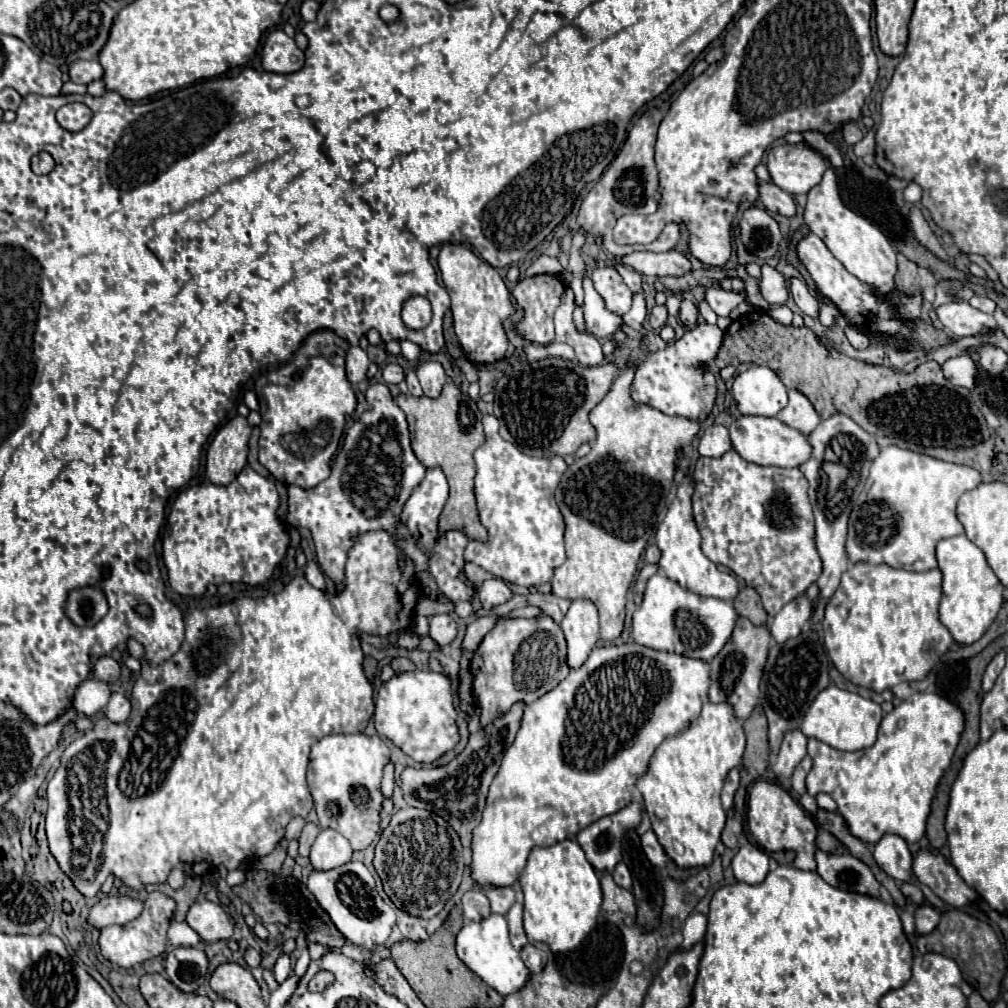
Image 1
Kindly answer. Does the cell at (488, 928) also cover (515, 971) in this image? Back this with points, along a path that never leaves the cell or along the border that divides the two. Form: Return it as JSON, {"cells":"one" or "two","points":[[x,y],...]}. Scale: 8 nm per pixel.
{"cells":"one","points":[[508,967]]}

